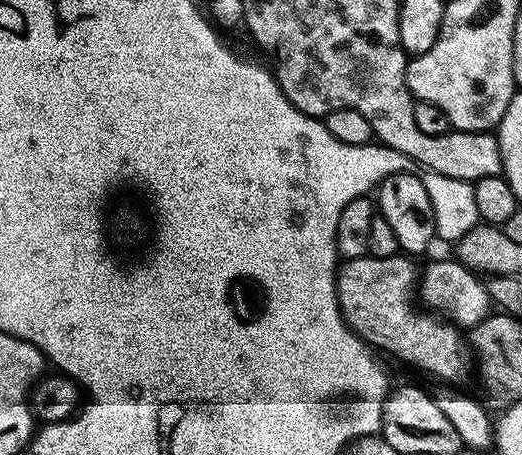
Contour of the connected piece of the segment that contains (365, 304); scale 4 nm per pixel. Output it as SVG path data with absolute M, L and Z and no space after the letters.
M362 257L344 262L337 272L339 308L352 331L372 348L388 351L397 359L404 359L409 366L440 379L443 385L451 385L447 383L457 382L467 367L467 355L463 352L465 339L459 336L458 326L434 314L422 315L415 311L411 294L417 291L417 275L415 279L415 267L410 262L414 263L407 257Z

